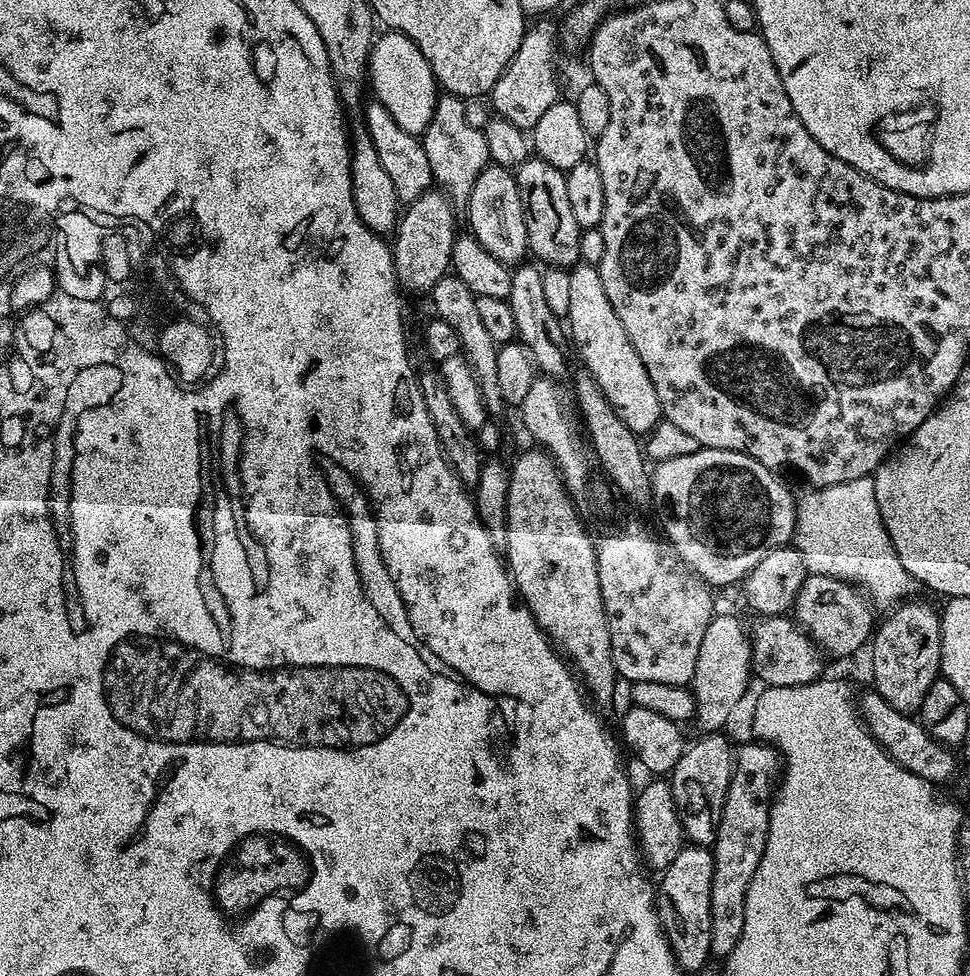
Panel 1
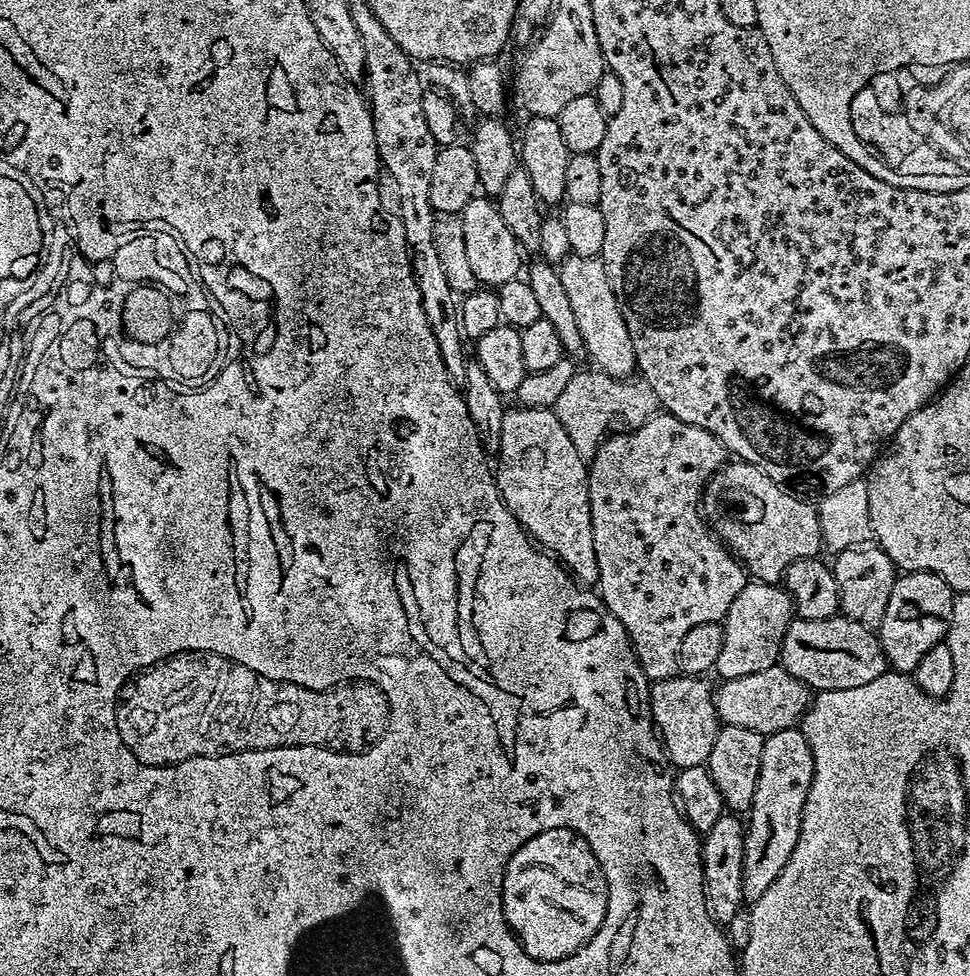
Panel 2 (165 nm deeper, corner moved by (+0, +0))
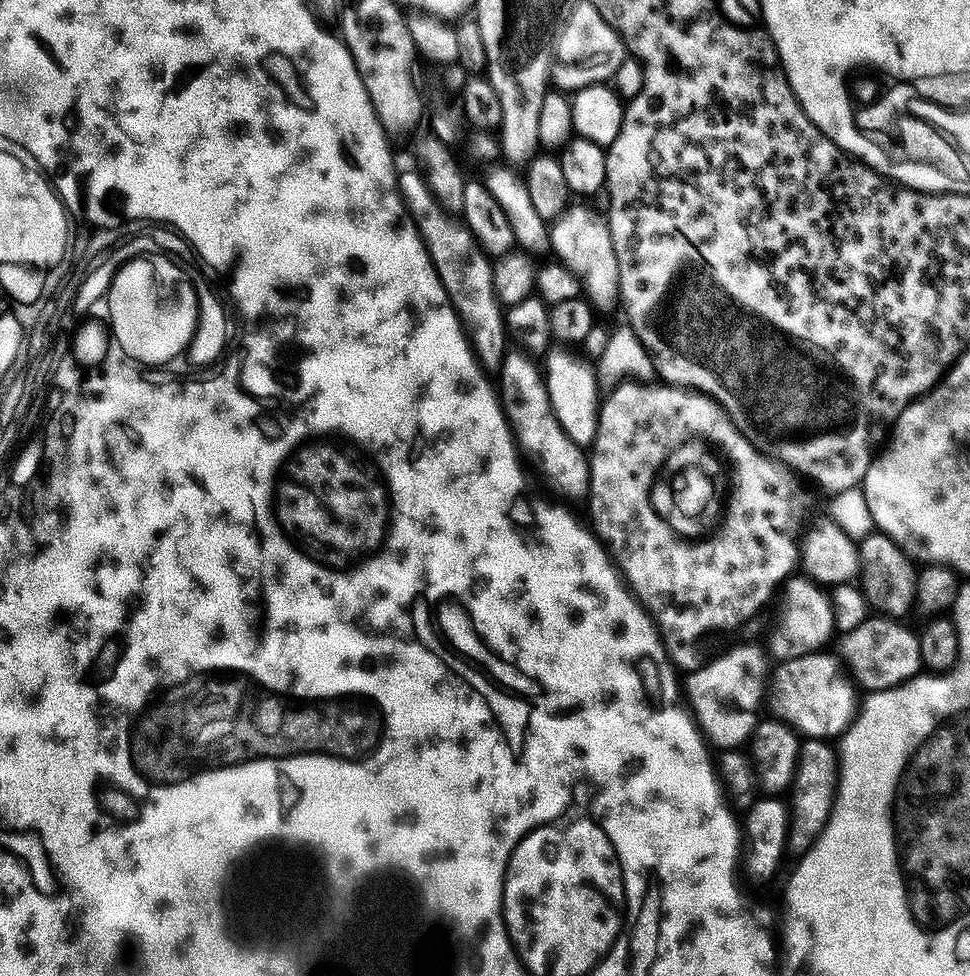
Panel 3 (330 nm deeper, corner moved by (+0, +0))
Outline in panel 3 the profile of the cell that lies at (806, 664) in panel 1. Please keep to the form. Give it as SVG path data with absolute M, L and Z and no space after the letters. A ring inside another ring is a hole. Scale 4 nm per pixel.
M876 614L854 626L854 630L843 633L839 639L839 659L846 665L851 679L861 689L892 688L895 684L913 679L921 671L920 637L916 632L912 633L899 619Z

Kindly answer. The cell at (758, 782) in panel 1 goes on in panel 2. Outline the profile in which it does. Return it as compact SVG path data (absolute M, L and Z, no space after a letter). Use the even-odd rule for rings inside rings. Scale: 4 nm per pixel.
M799 727L778 730L765 736L762 762L754 790L754 802L746 813L744 861L740 871L745 901L755 902L758 898L762 898L770 882L774 882L774 878L782 874L782 866L786 866L798 842L802 814L813 778L814 758L808 739L804 737Z

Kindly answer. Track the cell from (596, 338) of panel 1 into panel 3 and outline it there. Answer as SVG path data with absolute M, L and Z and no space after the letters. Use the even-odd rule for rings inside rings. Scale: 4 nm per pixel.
M569 206L564 209L564 212L561 216L557 216L554 223L551 225L550 228L550 248L551 251L554 253L556 251L555 259L559 261L560 264L564 265L564 267L568 268L569 271L573 273L573 275L579 281L579 287L582 289L583 295L586 297L589 304L592 305L593 309L597 313L600 312L612 312L615 310L617 311L618 305L621 303L620 299L620 279L618 278L618 258L614 254L614 242L610 238L610 230L608 229L608 221L605 219L603 215L600 216L598 213L595 212L592 208L575 208L575 206Z

